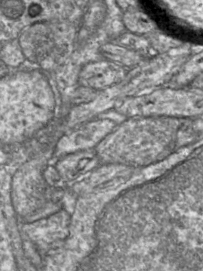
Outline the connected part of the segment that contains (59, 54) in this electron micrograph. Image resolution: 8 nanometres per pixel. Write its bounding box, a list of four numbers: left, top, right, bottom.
[17,20,79,72]

